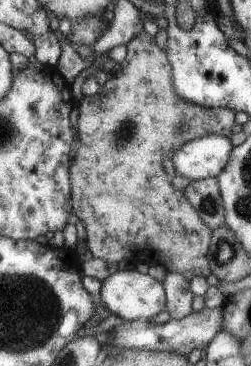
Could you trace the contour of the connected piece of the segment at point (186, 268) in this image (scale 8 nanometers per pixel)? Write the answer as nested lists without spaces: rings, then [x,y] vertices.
[[[142,29],[126,46],[126,56],[119,64],[121,69],[100,86],[98,93],[83,96],[77,105],[76,133],[80,143],[71,163],[72,209],[83,223],[86,247],[93,258],[102,259],[108,265],[122,259],[133,265],[140,262],[150,266],[161,263],[166,272],[180,273],[188,281],[195,276],[206,278],[211,274],[208,253],[212,229],[200,219],[199,212],[192,207],[187,197],[170,187],[170,177],[160,171],[160,157],[168,153],[170,161],[176,149],[206,134],[229,138],[230,127],[235,124],[235,111],[198,107],[180,99],[171,89],[172,71],[167,56],[156,46],[154,38]]]

